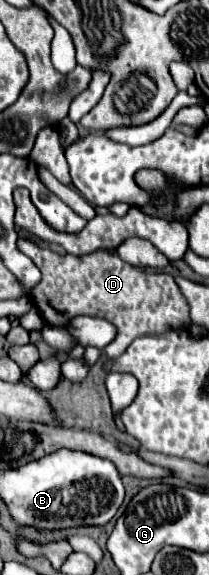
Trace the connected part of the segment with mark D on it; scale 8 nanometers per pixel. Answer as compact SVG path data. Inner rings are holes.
M19 240L17 244L43 272L43 280L29 292L29 296L45 322L65 328L79 314L109 320L117 328L116 338L104 349L109 358L119 357L137 336L163 334L167 330L177 330L179 326L191 326L189 304L175 278L169 274L141 272L123 262L115 250L97 250L85 256L61 256L47 248L39 248L31 240Z

